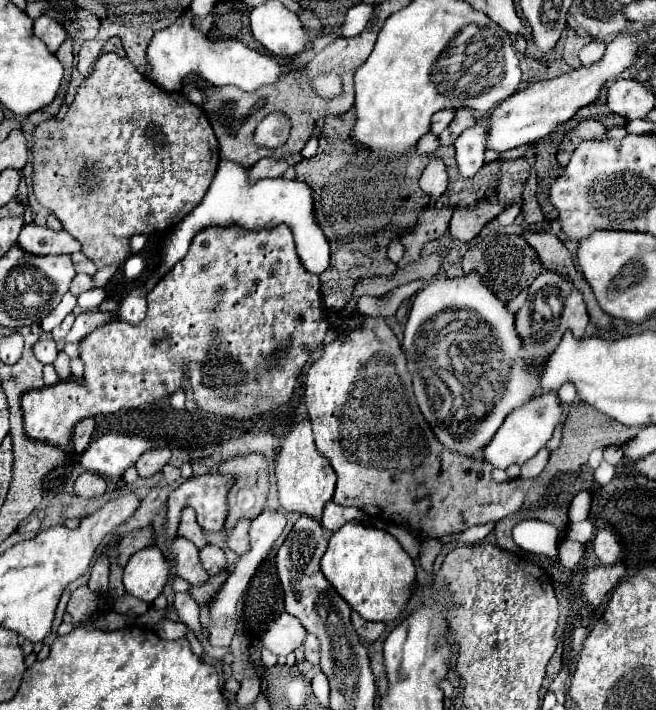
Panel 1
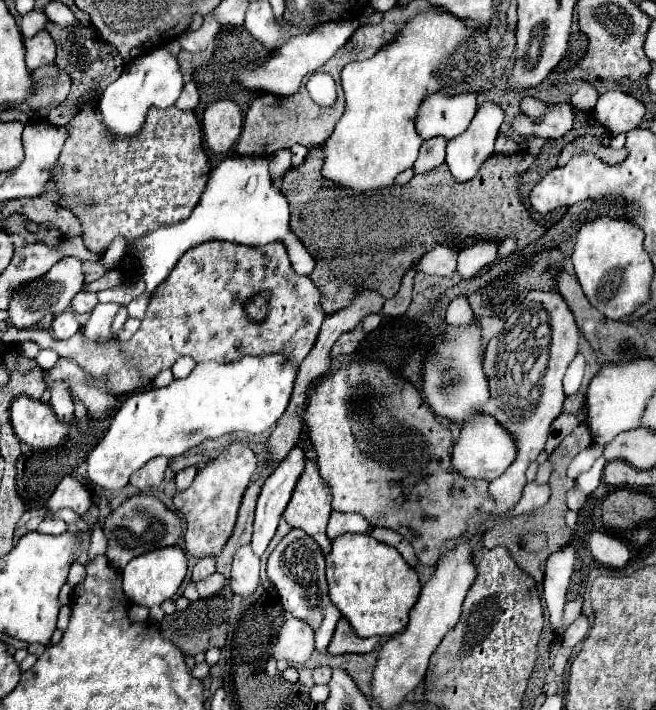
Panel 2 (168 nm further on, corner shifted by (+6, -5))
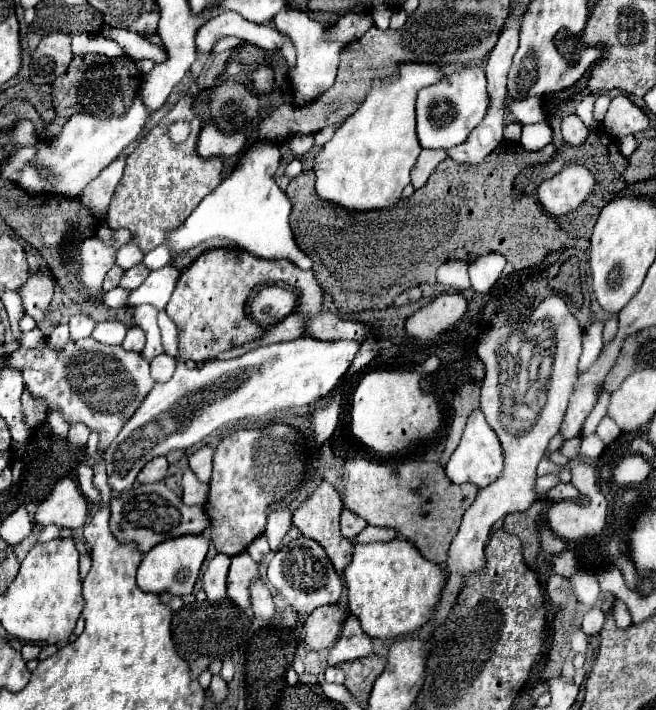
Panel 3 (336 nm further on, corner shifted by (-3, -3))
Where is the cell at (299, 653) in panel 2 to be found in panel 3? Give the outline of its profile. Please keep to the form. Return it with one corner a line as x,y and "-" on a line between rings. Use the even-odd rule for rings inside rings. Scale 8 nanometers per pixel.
326,604
308,614
304,622
304,648
314,652
330,648
336,642
346,616
348,612
338,604

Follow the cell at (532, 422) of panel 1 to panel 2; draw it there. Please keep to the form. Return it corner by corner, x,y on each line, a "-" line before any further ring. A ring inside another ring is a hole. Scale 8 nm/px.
479,414
471,420
467,420
461,428
461,436
455,442
453,448
453,468
457,468
467,478
485,478
495,480
499,478
509,464
513,464
517,456
517,442
513,440
513,434
505,430
497,420
489,414

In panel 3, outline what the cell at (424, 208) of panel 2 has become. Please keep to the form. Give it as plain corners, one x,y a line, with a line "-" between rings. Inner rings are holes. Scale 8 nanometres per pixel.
502,140
498,148
490,152
488,158
484,158
484,162
478,166
454,164
454,160
446,158
428,178
428,182
406,202
400,200
398,204
376,212
348,212
320,200
314,190
314,172
304,172
292,178
286,190
286,196
292,202
290,228
300,250
314,262
312,272
318,284
334,298
334,304
344,314
370,308
388,308
406,288
420,286
422,282
436,284
436,270
446,260
474,262
488,252
500,252
516,270
524,270
540,264
548,252
560,250
562,246
588,250
588,240
570,238
550,214
534,214
534,204
522,204
522,200
512,198
514,178
532,164
550,162
554,152
554,144
548,144
546,150
540,152
526,152
522,144

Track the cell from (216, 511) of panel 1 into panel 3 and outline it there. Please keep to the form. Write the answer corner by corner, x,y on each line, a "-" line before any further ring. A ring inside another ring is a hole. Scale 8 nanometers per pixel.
282,422
262,430
236,430
222,438
214,454
214,472
206,502
216,550
236,556
262,536
270,506
298,488
312,468
316,452
318,448
308,434
300,434
300,430

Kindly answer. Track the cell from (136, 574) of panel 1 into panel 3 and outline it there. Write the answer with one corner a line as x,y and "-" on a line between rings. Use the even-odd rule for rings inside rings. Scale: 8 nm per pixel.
186,534
184,538
170,538
170,542
160,542
158,546
154,546
154,550
150,550
144,556
138,568
138,586
144,592
154,592
154,594
162,592
170,592
176,596
190,594
198,580
200,566
208,554
208,544
210,540
202,534

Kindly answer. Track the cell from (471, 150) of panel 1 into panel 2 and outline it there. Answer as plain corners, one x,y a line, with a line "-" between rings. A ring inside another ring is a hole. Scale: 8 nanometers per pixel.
485,100
469,128
449,140
447,144
447,166
457,182
469,182
479,172
481,164
493,154
493,144
503,122
503,110
499,104

